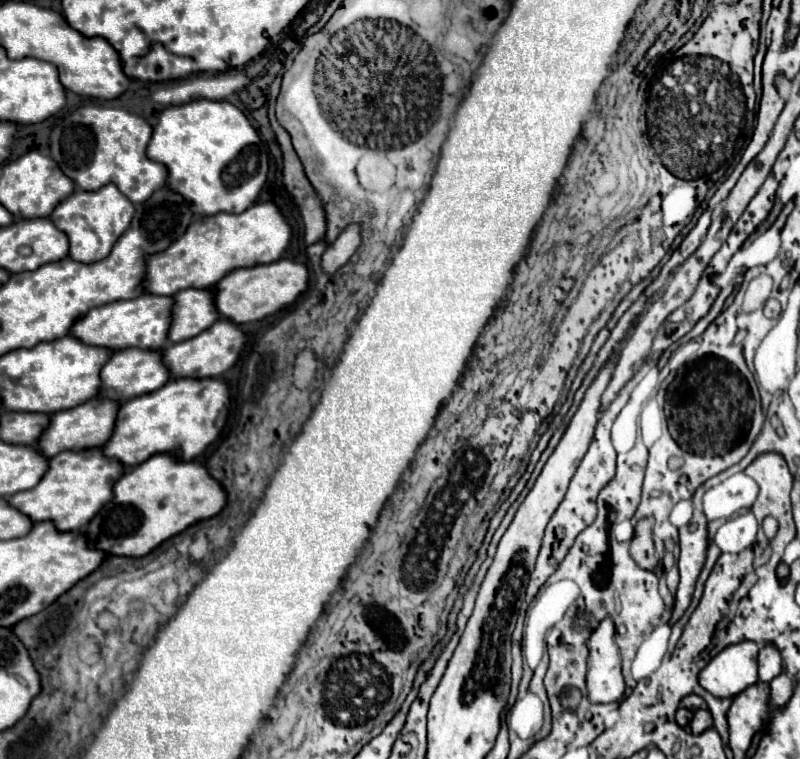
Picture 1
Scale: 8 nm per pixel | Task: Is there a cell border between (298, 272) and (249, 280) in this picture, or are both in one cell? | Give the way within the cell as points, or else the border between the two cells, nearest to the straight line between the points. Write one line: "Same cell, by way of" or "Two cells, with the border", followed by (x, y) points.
Same cell, by way of (280, 272)

